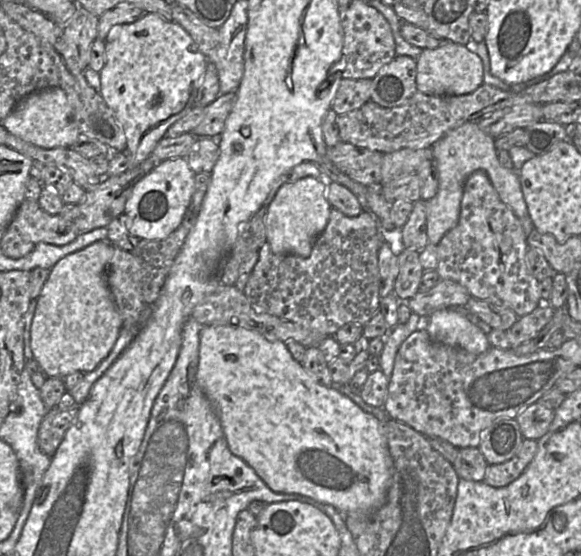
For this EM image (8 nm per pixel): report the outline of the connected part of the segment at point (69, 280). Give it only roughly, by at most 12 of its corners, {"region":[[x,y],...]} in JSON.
{"region":[[96,241],[50,269],[32,358],[47,377],[90,372],[122,317]]}

